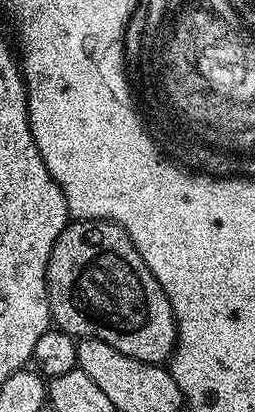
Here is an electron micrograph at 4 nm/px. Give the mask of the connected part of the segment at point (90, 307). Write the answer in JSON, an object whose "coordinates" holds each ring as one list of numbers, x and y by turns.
{"coordinates":[[86,218,70,221,63,233,56,238,45,273,49,289,49,312,52,321,68,334,78,339,94,337,135,360,168,363,173,347,177,345,177,321,169,298,163,292,159,280,147,268,139,256,135,244,119,224,102,218]]}

